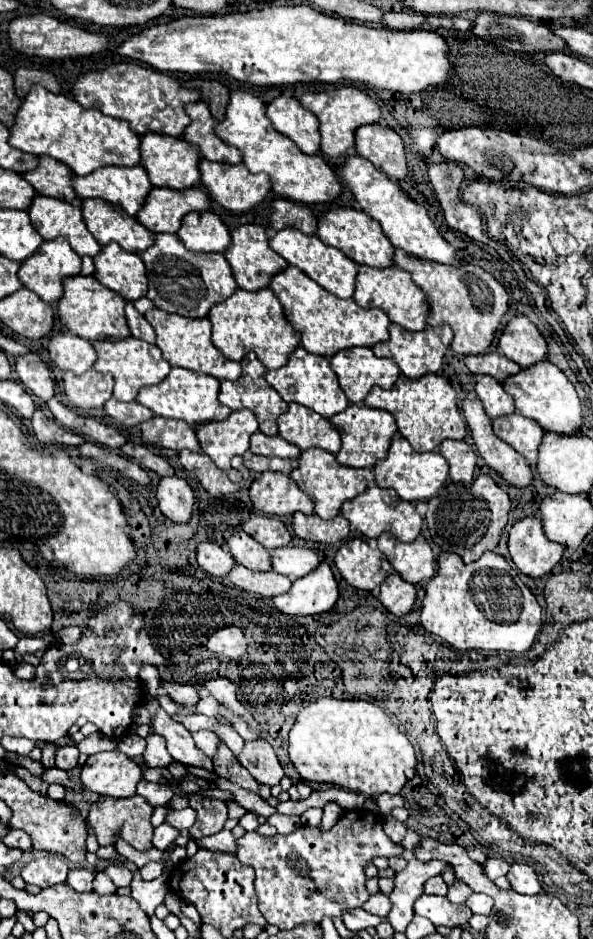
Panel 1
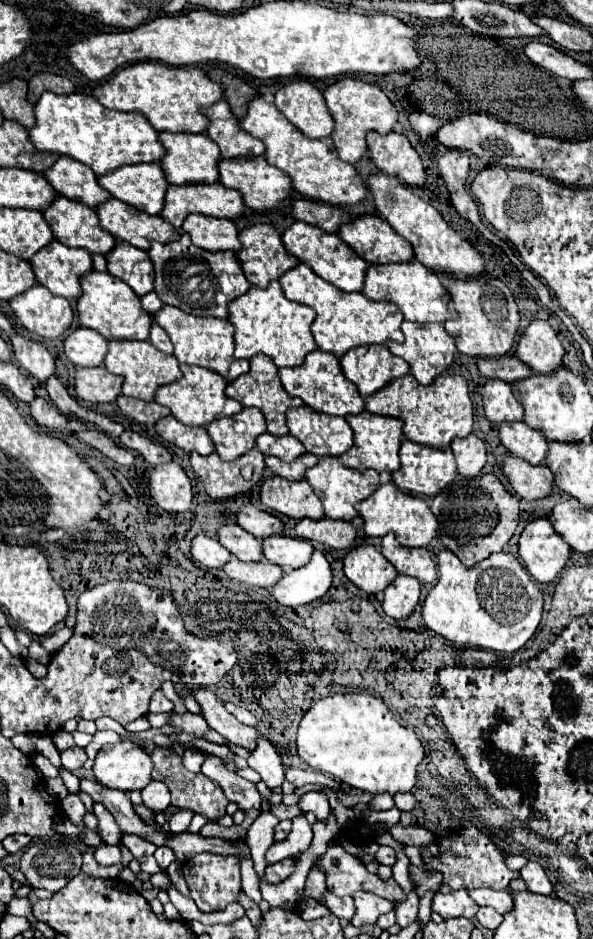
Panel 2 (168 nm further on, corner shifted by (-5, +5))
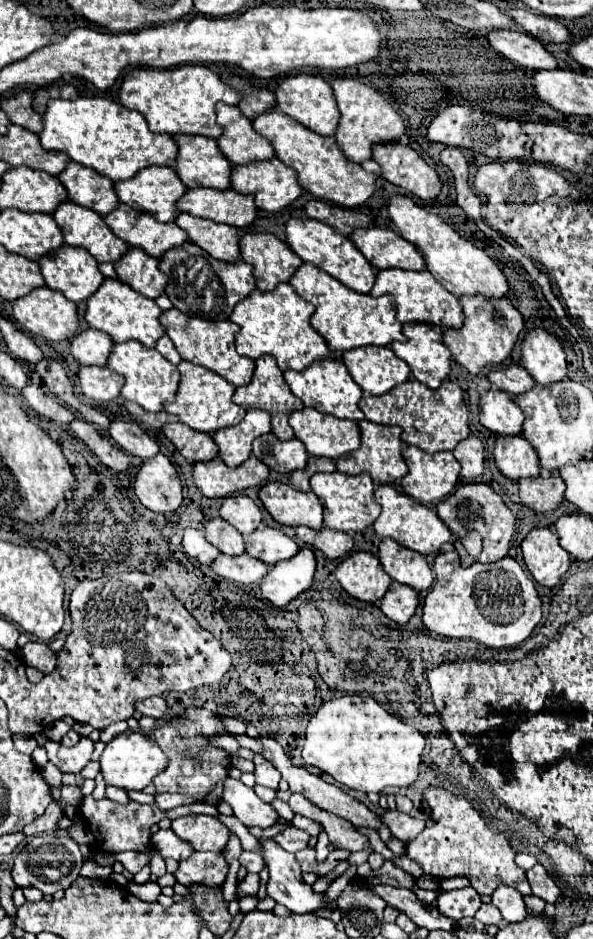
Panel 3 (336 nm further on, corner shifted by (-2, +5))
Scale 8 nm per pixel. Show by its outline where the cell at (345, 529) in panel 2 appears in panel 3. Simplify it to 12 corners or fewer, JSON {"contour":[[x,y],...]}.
{"contour":[[297,527],[297,539],[327,559],[353,549],[347,533],[327,527]]}

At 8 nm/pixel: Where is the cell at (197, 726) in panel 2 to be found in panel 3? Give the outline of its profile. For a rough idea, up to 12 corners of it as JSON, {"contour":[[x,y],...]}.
{"contour":[[149,697],[135,709],[163,721],[163,697]]}

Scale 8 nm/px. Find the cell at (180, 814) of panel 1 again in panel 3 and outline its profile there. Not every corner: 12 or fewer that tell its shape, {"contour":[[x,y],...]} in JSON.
{"contour":[[208,815],[173,819],[195,851],[221,853],[231,835]]}

